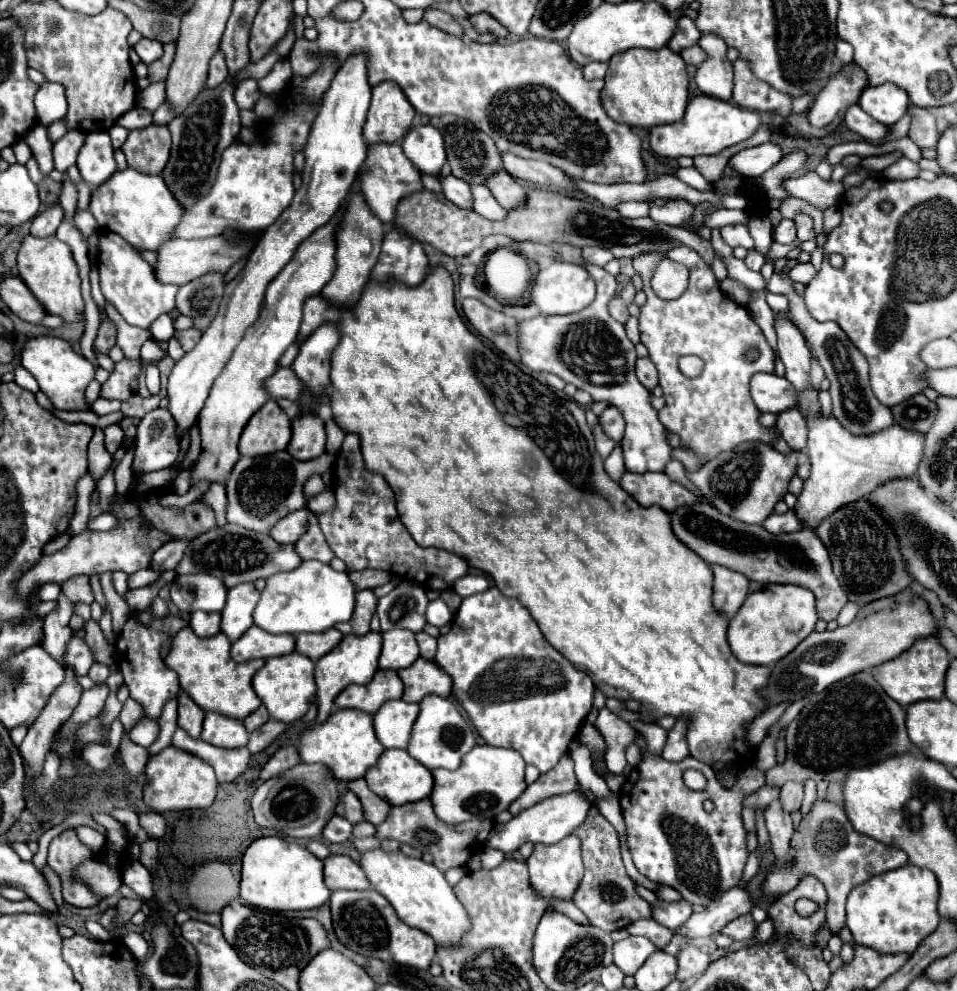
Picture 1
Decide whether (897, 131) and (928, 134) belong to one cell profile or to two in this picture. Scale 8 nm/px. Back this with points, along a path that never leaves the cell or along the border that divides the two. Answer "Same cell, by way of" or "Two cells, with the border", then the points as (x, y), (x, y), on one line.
Two cells, with the border (908, 135), (909, 127), (911, 126), (913, 120), (913, 116), (909, 113)

